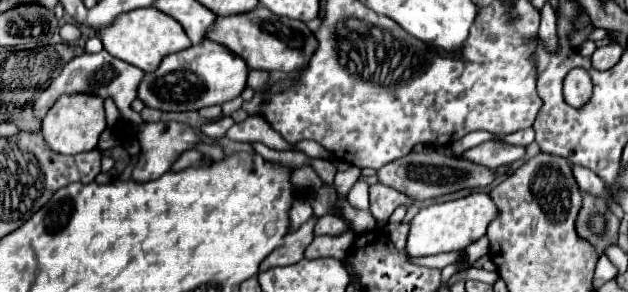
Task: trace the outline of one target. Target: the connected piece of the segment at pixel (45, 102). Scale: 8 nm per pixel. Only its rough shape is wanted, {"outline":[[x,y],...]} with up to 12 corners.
{"outline":[[108,51],[74,57],[32,103],[42,121],[60,95],[112,99],[124,119],[144,71]]}

